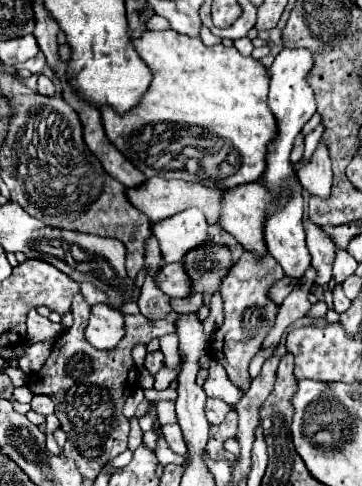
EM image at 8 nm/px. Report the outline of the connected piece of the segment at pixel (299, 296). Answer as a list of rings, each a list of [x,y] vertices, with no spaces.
[[[305,279],[299,281],[297,289],[293,289],[293,293],[291,293],[291,295],[283,301],[283,305],[279,307],[277,321],[275,321],[271,333],[265,337],[263,347],[269,347],[269,345],[273,345],[273,343],[279,343],[281,337],[285,335],[285,329],[287,329],[293,321],[301,319],[301,317],[311,309],[311,303],[309,303],[309,299],[307,299],[311,287],[313,287],[313,283],[307,283]]]

